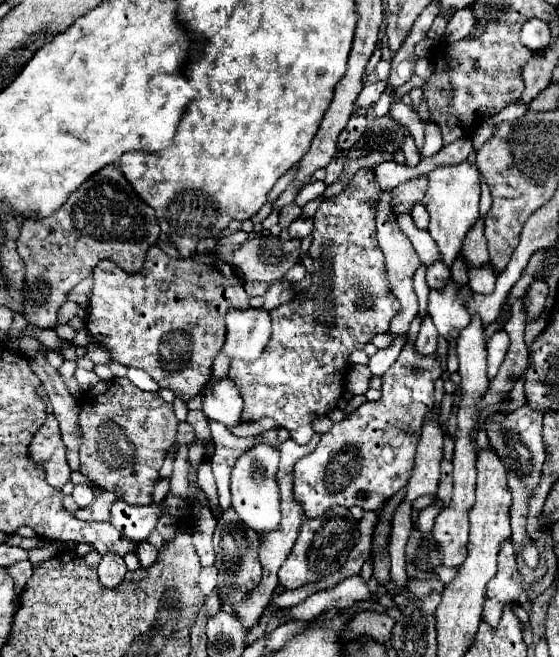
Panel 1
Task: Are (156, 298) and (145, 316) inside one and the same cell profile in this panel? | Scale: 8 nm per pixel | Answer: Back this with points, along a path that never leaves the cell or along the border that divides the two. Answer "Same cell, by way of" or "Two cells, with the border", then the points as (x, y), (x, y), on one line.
Same cell, by way of (148, 308)

